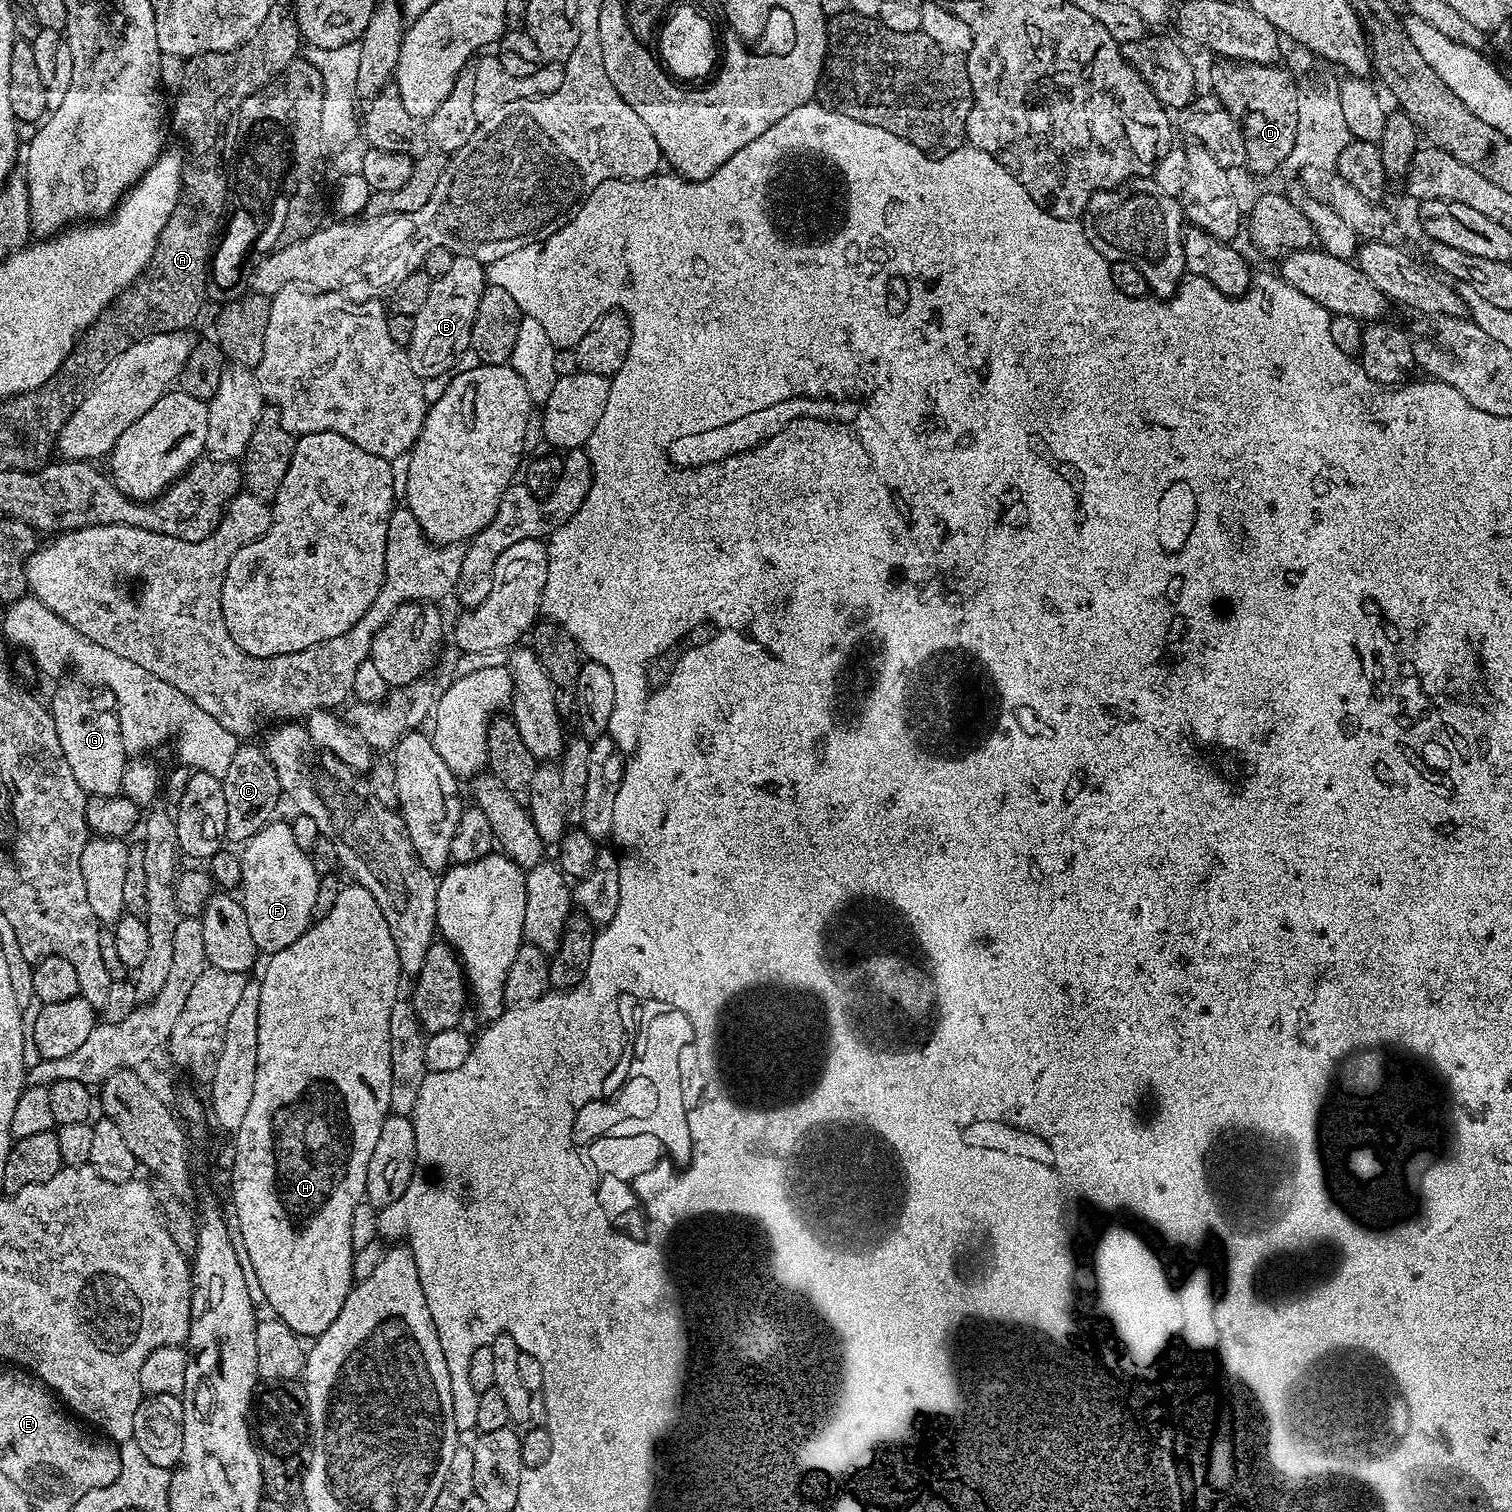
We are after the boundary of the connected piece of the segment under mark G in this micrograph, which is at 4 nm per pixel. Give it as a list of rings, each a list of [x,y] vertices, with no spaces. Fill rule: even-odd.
[[[68,684],[52,696],[50,711],[62,742],[62,754],[74,770],[74,779],[82,790],[94,796],[118,796],[123,789],[124,767],[129,753],[124,746],[120,717],[104,700],[95,700],[83,687]],[[81,688],[81,689],[80,689]]]

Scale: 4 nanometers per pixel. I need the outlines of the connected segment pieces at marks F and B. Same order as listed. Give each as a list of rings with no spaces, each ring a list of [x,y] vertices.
[[[270,822],[247,844],[243,845],[240,865],[242,866],[242,903],[246,910],[246,919],[250,921],[250,934],[254,934],[254,942],[261,953],[271,954],[278,950],[286,950],[290,942],[298,942],[302,934],[314,923],[313,912],[317,901],[321,877],[314,870],[311,855],[294,842],[291,823],[276,824]]]
[[[454,255],[454,262],[450,266],[450,271],[442,274],[442,278],[433,280],[432,289],[426,298],[426,303],[422,305],[422,310],[418,310],[418,314],[412,317],[414,338],[410,338],[410,346],[406,350],[408,361],[414,370],[414,374],[418,374],[421,380],[432,379],[454,368],[455,363],[462,358],[463,352],[471,349],[474,318],[478,314],[478,302],[482,298],[485,287],[485,265],[481,264],[480,260],[473,256]]]

